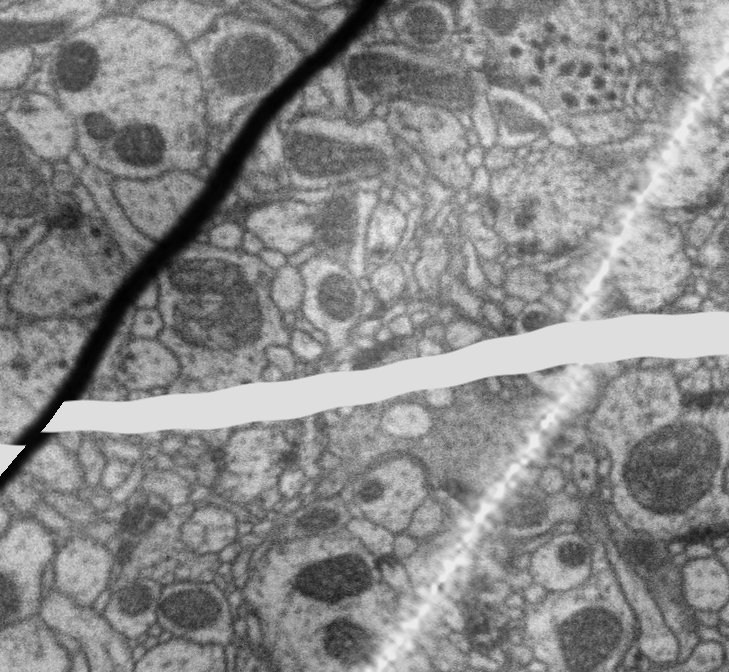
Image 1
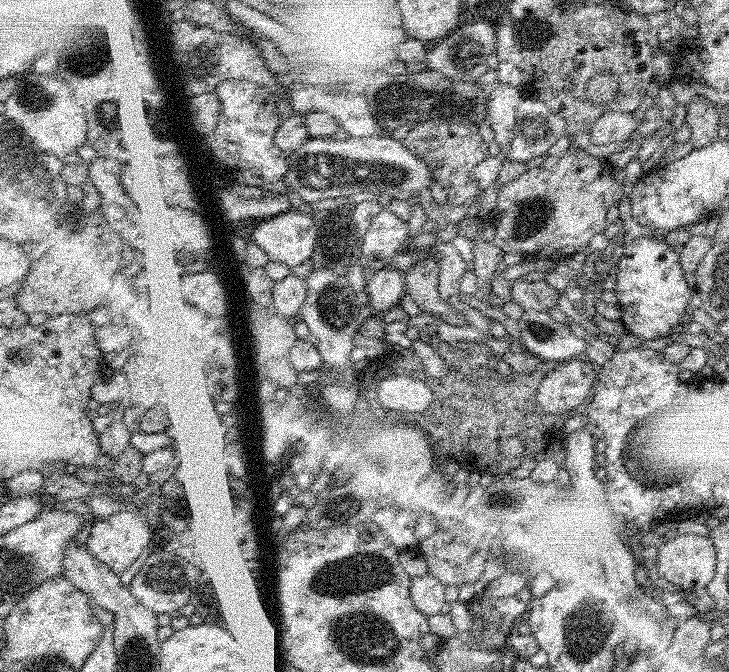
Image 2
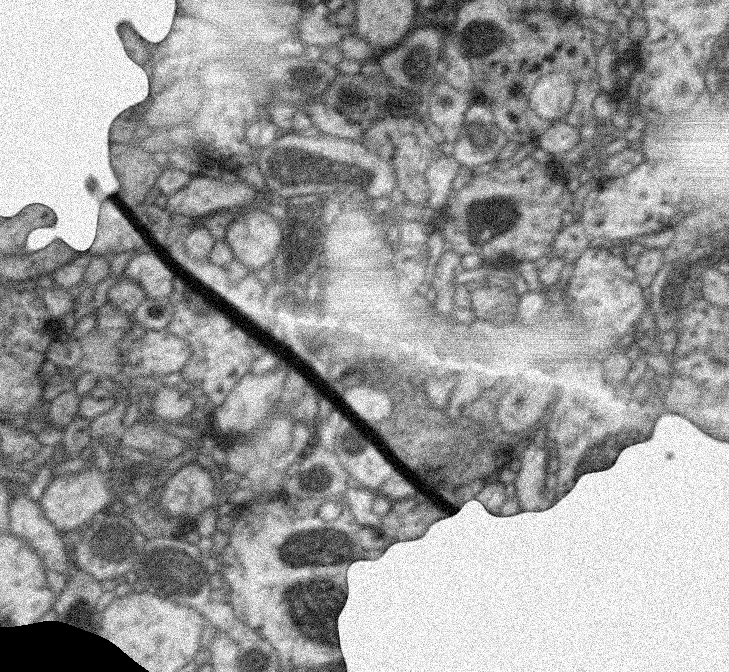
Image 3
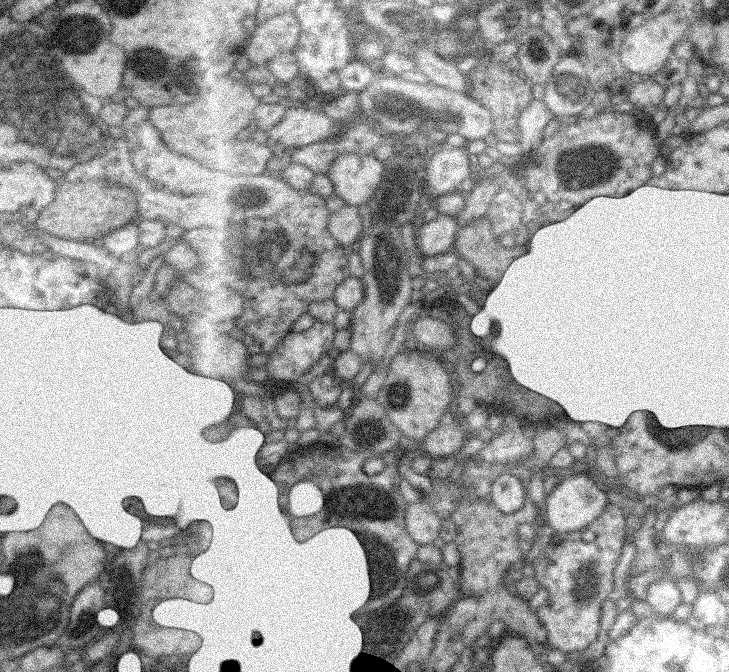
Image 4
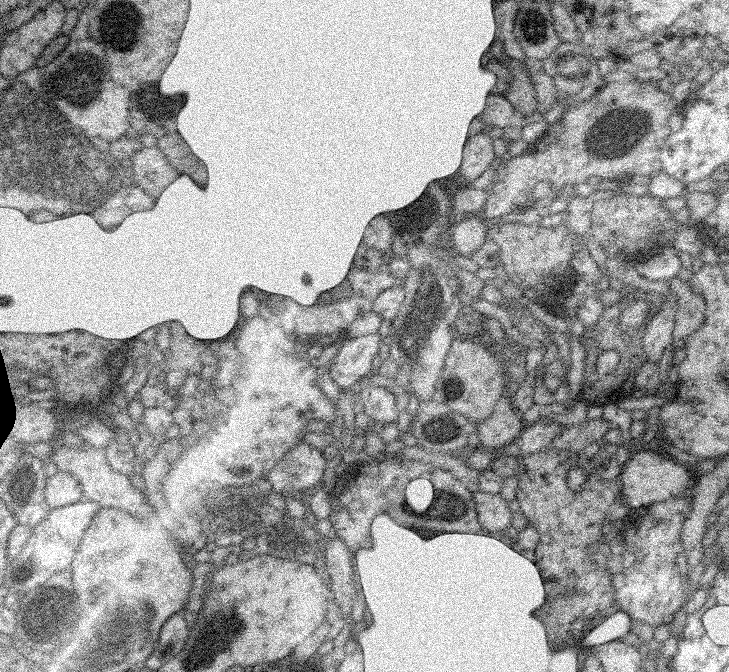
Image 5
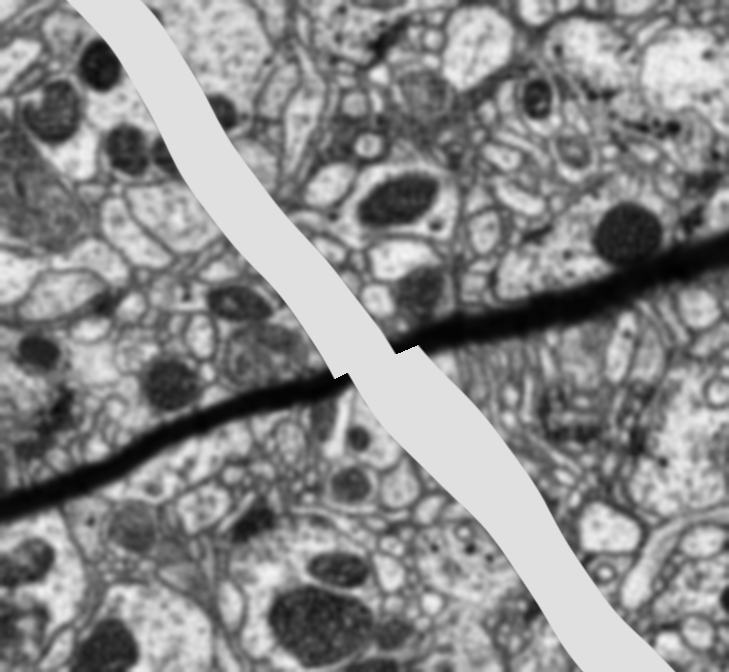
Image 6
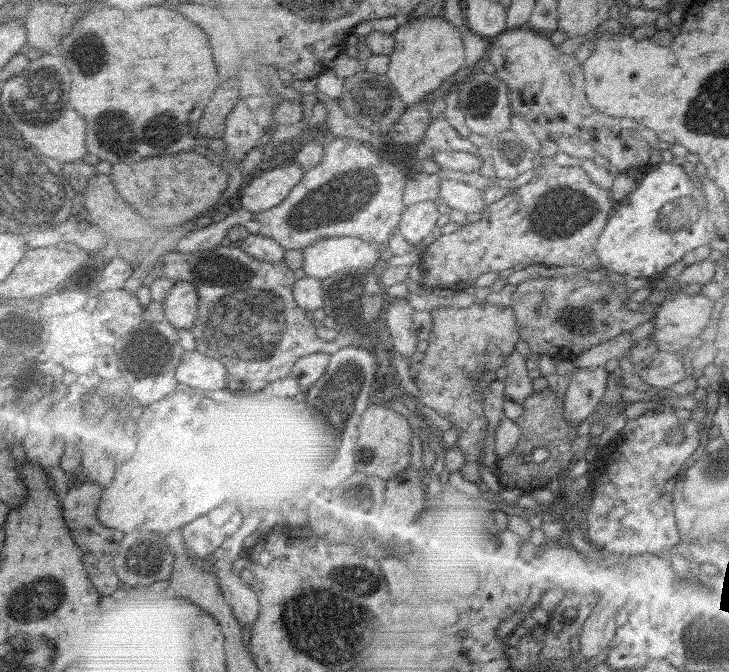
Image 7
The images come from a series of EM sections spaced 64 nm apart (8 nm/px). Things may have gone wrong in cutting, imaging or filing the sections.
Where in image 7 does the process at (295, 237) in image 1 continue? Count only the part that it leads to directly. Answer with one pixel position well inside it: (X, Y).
(332, 257)

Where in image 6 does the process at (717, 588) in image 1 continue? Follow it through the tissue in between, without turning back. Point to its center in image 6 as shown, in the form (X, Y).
(703, 540)

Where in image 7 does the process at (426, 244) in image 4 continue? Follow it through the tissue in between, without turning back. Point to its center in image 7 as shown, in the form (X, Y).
(400, 318)

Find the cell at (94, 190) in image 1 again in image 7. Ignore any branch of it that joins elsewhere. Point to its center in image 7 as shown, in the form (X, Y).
(103, 203)

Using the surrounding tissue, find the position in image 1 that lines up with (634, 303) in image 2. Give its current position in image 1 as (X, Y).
(639, 276)

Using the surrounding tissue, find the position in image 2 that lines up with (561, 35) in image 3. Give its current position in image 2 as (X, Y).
(611, 26)

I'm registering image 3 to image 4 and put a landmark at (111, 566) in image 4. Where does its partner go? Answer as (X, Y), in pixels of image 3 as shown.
(66, 604)

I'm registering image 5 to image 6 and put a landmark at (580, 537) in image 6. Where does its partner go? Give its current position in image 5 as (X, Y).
(634, 490)

